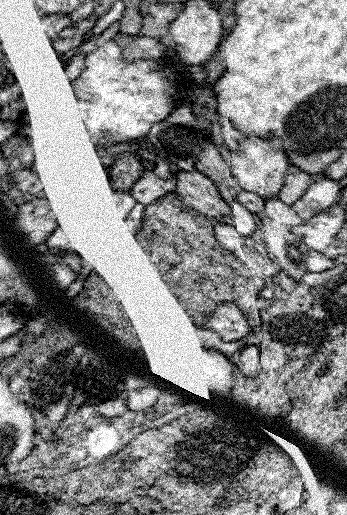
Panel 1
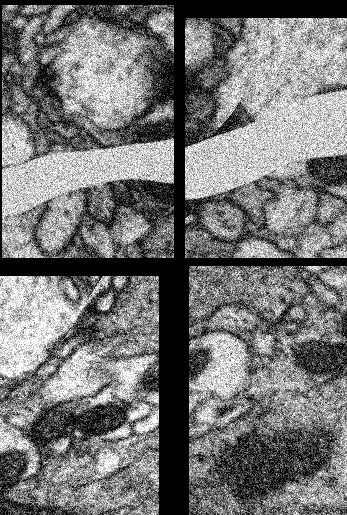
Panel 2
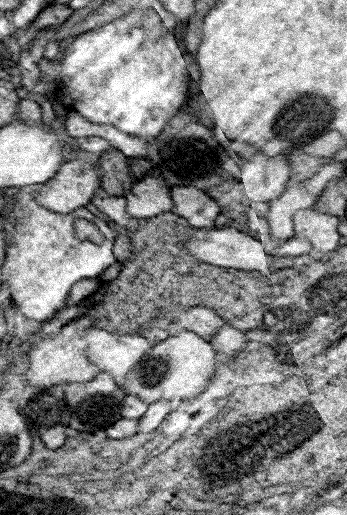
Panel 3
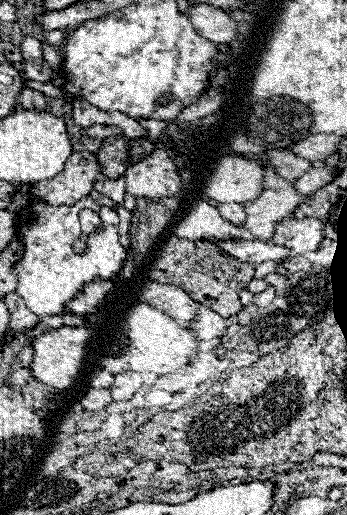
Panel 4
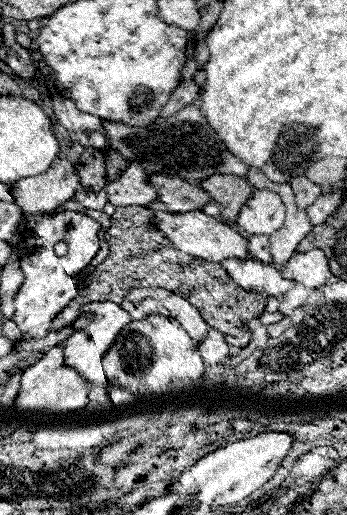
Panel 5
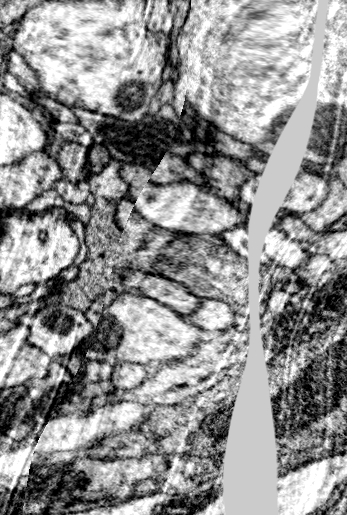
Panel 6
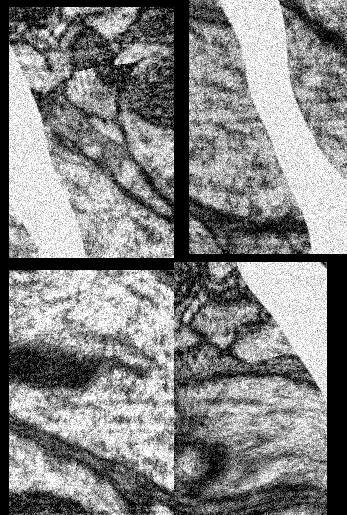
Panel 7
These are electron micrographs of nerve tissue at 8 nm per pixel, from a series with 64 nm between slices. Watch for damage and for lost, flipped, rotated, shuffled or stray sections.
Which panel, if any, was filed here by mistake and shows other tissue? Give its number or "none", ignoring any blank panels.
7

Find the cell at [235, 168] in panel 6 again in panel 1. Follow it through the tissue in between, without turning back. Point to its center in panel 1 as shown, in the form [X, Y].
[211, 164]

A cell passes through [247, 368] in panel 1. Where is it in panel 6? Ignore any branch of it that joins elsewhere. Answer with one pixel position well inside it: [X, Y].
[219, 318]

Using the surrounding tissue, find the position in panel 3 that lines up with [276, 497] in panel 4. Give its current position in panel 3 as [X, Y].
[292, 510]

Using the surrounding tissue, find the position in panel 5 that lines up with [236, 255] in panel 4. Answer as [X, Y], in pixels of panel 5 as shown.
[253, 285]

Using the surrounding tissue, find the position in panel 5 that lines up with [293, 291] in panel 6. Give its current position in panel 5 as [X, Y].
[276, 322]

